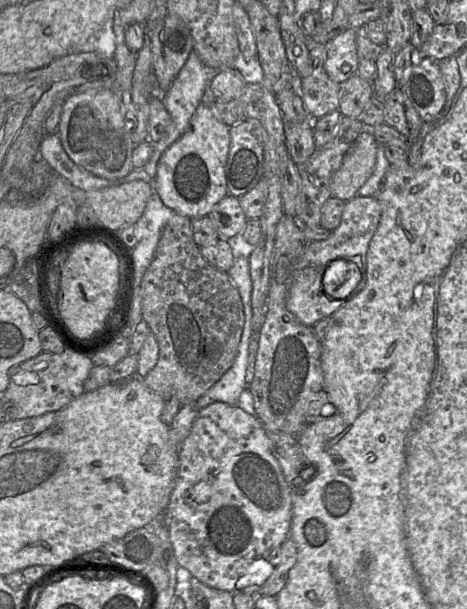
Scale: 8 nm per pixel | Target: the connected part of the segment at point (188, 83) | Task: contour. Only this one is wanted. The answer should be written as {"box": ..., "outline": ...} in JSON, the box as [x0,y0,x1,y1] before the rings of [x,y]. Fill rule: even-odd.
{"box":[143,50,216,180],"outline":[[[192,50],[170,89],[165,94],[160,93],[161,101],[172,119],[172,124],[167,136],[153,144],[153,154],[143,168],[143,170],[153,180],[156,176],[157,165],[160,157],[187,130],[190,119],[195,113],[199,104],[202,103],[203,97],[209,88],[210,82],[215,75],[215,72],[216,71],[214,69],[206,67],[202,63],[197,53]]]}

